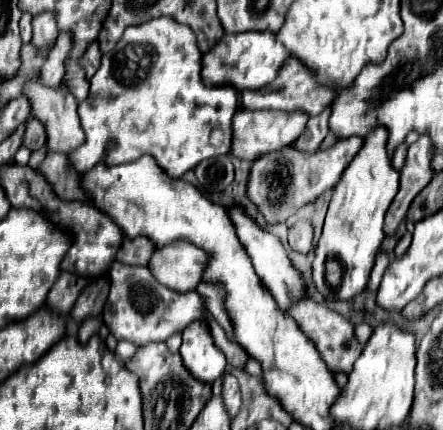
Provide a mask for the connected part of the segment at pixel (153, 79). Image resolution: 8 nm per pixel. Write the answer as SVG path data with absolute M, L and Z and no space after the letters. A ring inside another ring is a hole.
M170 17L146 21L146 25L130 25L118 45L102 55L98 71L90 79L90 93L78 105L80 125L86 133L86 143L70 153L70 163L78 173L92 169L102 157L106 165L132 163L150 153L170 177L182 177L200 161L230 153L230 125L238 111L238 93L230 85L204 85L202 81L202 51L198 49L194 31L188 25L174 23ZM114 139L116 147L106 153L108 141Z

